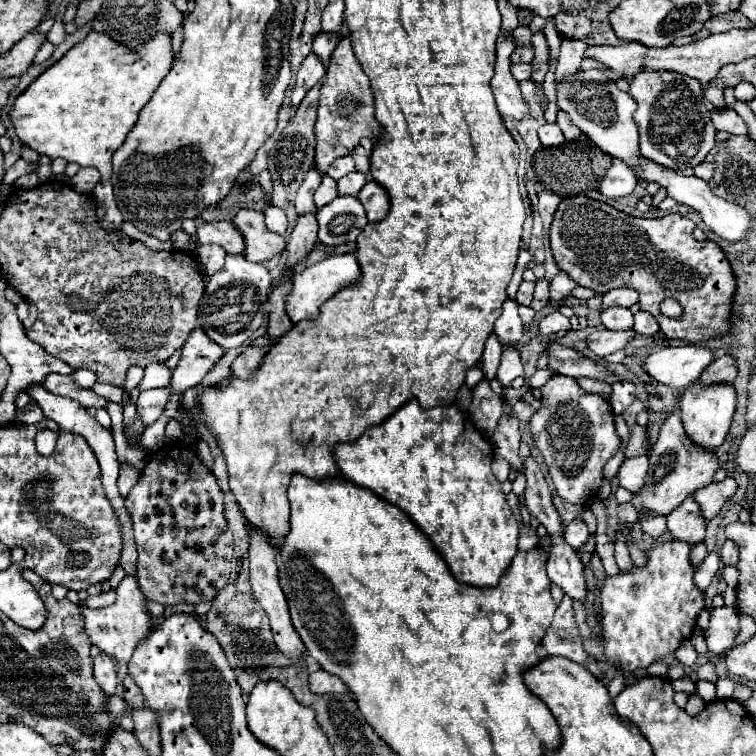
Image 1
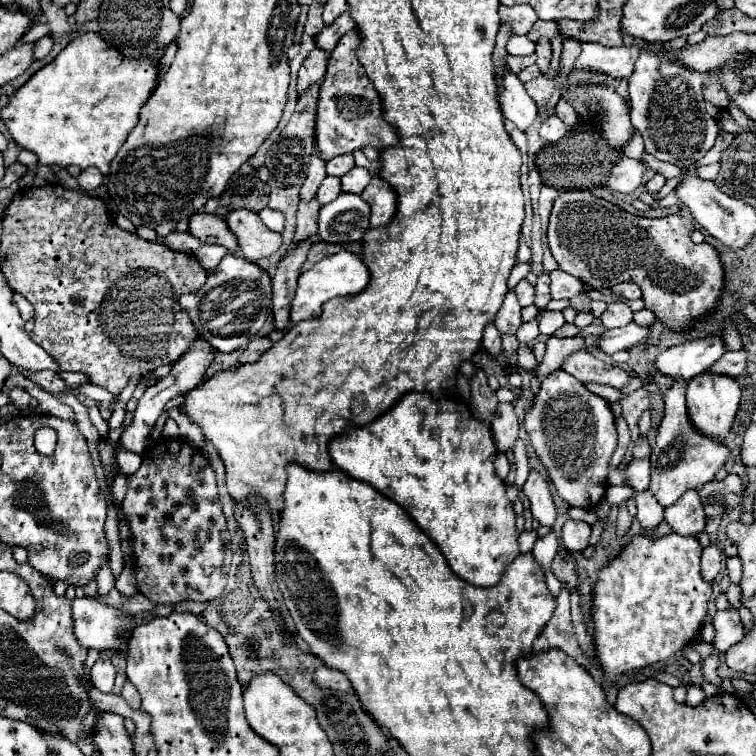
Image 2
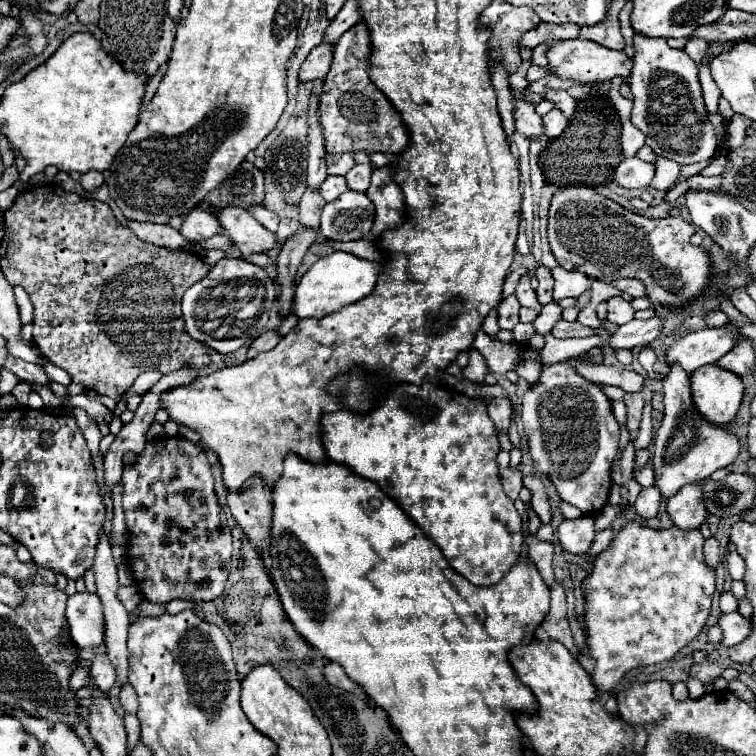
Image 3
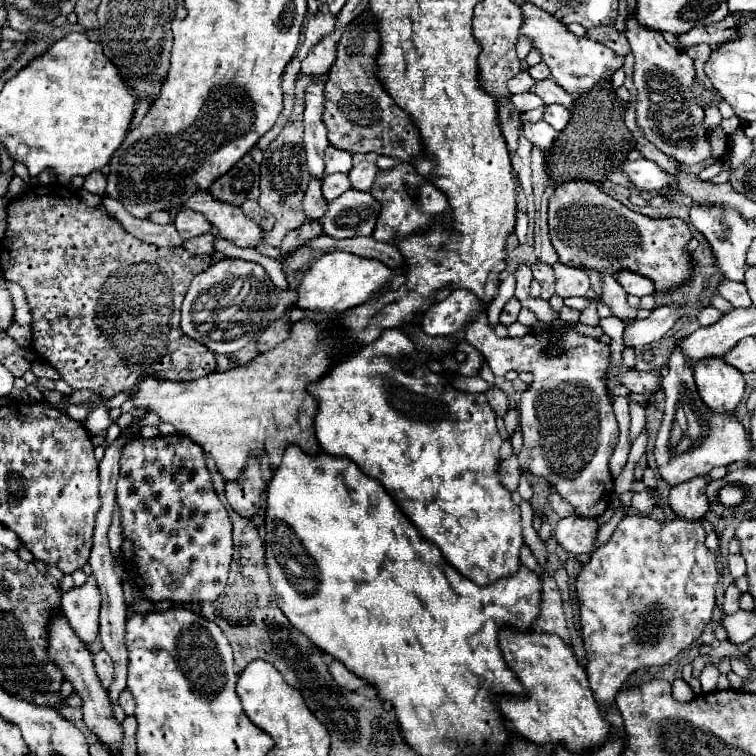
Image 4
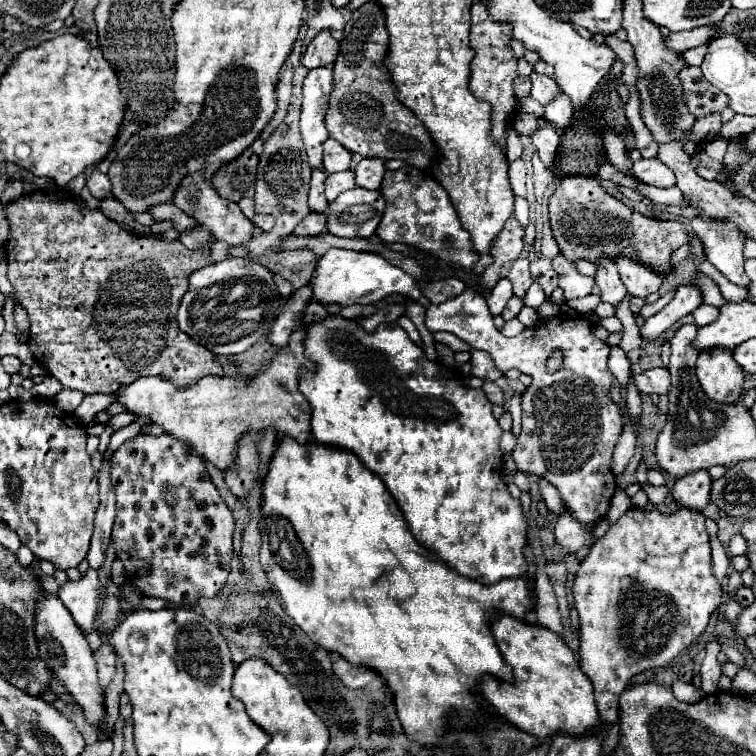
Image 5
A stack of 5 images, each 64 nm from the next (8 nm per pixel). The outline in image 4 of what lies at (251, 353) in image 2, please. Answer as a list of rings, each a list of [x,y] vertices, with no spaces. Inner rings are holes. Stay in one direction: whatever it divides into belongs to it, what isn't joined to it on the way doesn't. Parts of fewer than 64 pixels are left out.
[[[282,318],[282,320],[276,320],[274,324],[270,324],[256,340],[256,348],[258,352],[266,352],[270,348],[274,348],[276,344],[284,342],[288,338],[288,332],[290,332],[290,324],[288,324],[288,318]]]

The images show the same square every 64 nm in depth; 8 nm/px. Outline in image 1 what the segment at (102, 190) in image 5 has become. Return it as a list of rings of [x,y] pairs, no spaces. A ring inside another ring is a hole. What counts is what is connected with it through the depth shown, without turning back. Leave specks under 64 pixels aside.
[[[80,168],[78,174],[70,178],[70,186],[76,188],[76,192],[80,194],[92,194],[98,180],[100,180],[100,172],[96,172],[96,168]]]

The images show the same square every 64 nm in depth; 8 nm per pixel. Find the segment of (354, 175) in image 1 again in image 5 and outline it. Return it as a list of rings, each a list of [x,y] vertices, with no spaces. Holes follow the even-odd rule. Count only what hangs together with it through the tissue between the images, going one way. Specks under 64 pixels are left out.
[[[364,158],[354,170],[356,184],[360,188],[366,188],[366,190],[376,190],[382,184],[384,172],[386,172],[384,160],[380,160],[380,158]]]

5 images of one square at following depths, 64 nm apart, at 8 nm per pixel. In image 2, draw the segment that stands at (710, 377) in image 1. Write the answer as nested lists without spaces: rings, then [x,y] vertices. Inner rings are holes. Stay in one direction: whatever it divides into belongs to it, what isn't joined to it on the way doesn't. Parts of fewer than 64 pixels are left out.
[[[744,350],[726,352],[724,356],[720,356],[720,360],[716,360],[716,364],[712,364],[712,368],[708,368],[708,372],[738,378],[746,368],[746,358],[748,358],[748,354]]]

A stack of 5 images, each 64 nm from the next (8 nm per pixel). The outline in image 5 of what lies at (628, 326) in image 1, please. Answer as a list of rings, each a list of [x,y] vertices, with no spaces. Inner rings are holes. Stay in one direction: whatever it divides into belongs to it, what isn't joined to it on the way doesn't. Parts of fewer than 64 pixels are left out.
[[[610,258],[600,260],[598,272],[596,272],[596,286],[600,290],[602,302],[610,302],[612,306],[620,304],[624,300],[624,296],[628,294],[620,276],[618,276],[616,264]]]

